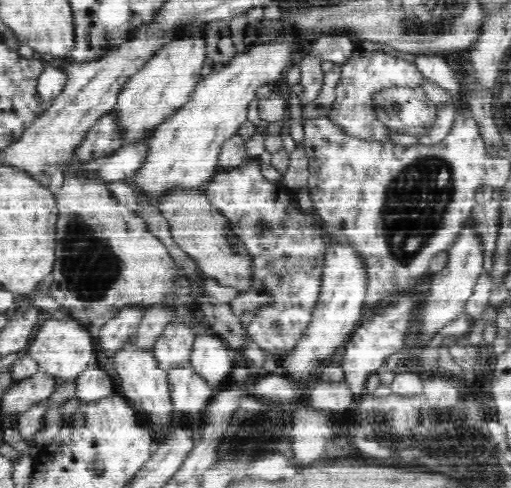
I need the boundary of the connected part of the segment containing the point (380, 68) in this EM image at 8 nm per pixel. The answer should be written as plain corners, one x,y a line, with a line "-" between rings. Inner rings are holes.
383,51
370,54
365,58
346,60
341,66
342,77
337,84
337,95
328,115
338,124
344,125
348,134
369,138
370,141
387,141
387,126
377,121
374,111
370,109
372,92
384,86
418,86
423,75
417,70
415,61
408,62

